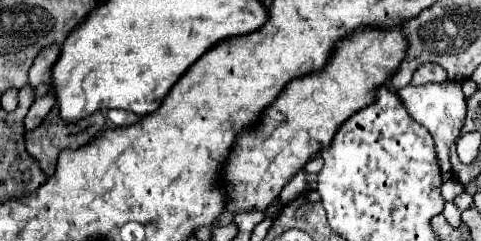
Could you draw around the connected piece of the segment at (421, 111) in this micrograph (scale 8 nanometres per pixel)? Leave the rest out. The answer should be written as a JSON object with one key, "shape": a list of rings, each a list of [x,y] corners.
{"shape":[[[445,81],[445,83],[427,83],[427,85],[407,85],[401,91],[397,91],[397,97],[405,105],[407,113],[421,123],[435,141],[435,153],[439,159],[439,167],[443,173],[443,181],[453,179],[451,163],[449,163],[449,147],[459,139],[463,121],[465,121],[465,95],[461,91],[461,83],[457,81]]]}

